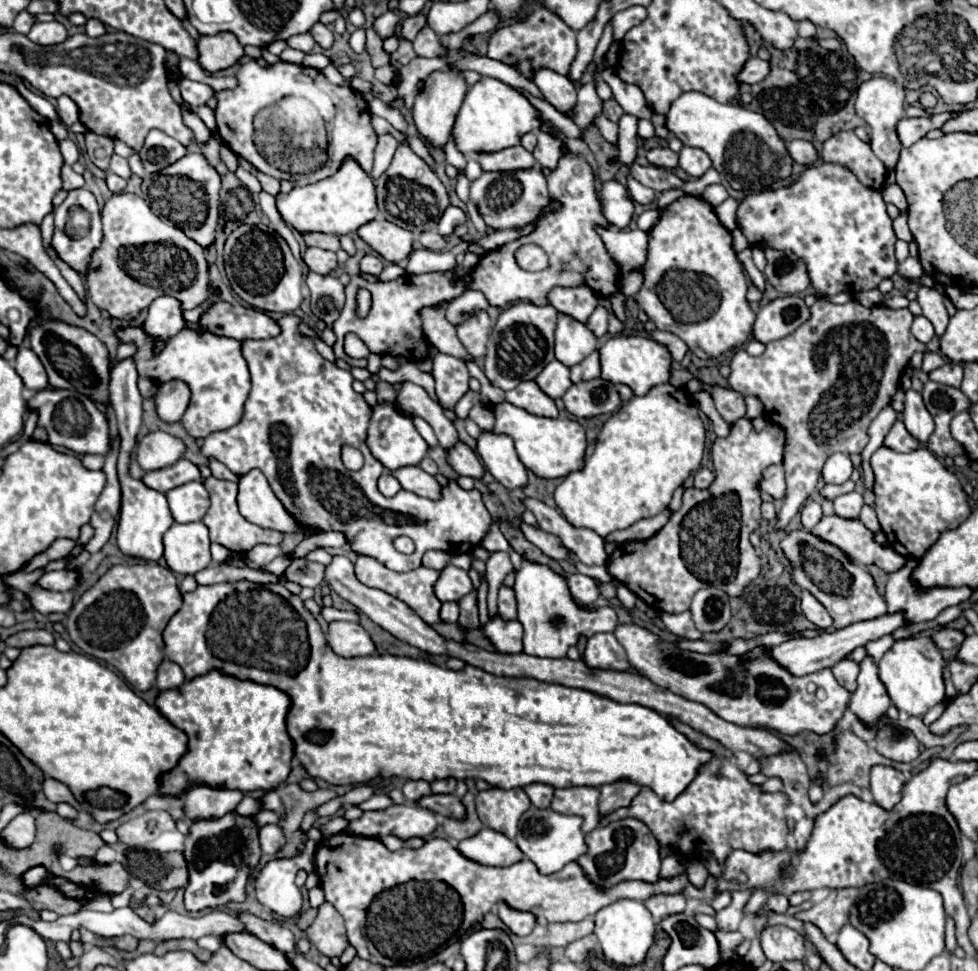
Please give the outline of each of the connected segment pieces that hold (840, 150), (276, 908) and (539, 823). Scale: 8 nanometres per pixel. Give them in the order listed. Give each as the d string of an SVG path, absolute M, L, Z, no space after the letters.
M853 130L831 136L823 144L821 158L823 158L823 162L833 162L833 164L845 166L867 188L875 188L875 190L883 188L885 174L887 174L883 162L873 154L869 144L865 144L863 140L859 140L855 136Z
M313 858L271 860L255 880L257 900L281 918L295 918L301 912L303 896L295 886L295 874L301 868L315 868Z
M531 806L519 820L519 832L515 836L515 844L525 854L525 858L529 858L539 868L539 872L553 874L587 852L587 844L583 840L585 834L581 832L581 822L583 822L581 816L565 816L551 808L541 810Z

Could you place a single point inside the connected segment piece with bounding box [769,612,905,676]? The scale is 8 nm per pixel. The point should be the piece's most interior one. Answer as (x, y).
(800, 656)

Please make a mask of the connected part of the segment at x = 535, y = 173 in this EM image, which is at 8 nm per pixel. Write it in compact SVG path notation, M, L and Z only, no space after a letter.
M541 168L513 172L483 172L481 178L471 182L471 200L477 204L485 224L493 230L525 228L533 224L539 218L541 210L551 202L547 180L541 174Z

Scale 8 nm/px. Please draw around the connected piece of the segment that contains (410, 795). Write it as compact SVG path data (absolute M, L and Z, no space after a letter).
M407 780L403 784L403 794L411 802L419 800L421 796L427 796L429 792L431 792L431 788L429 788L429 782L425 782L425 780Z

